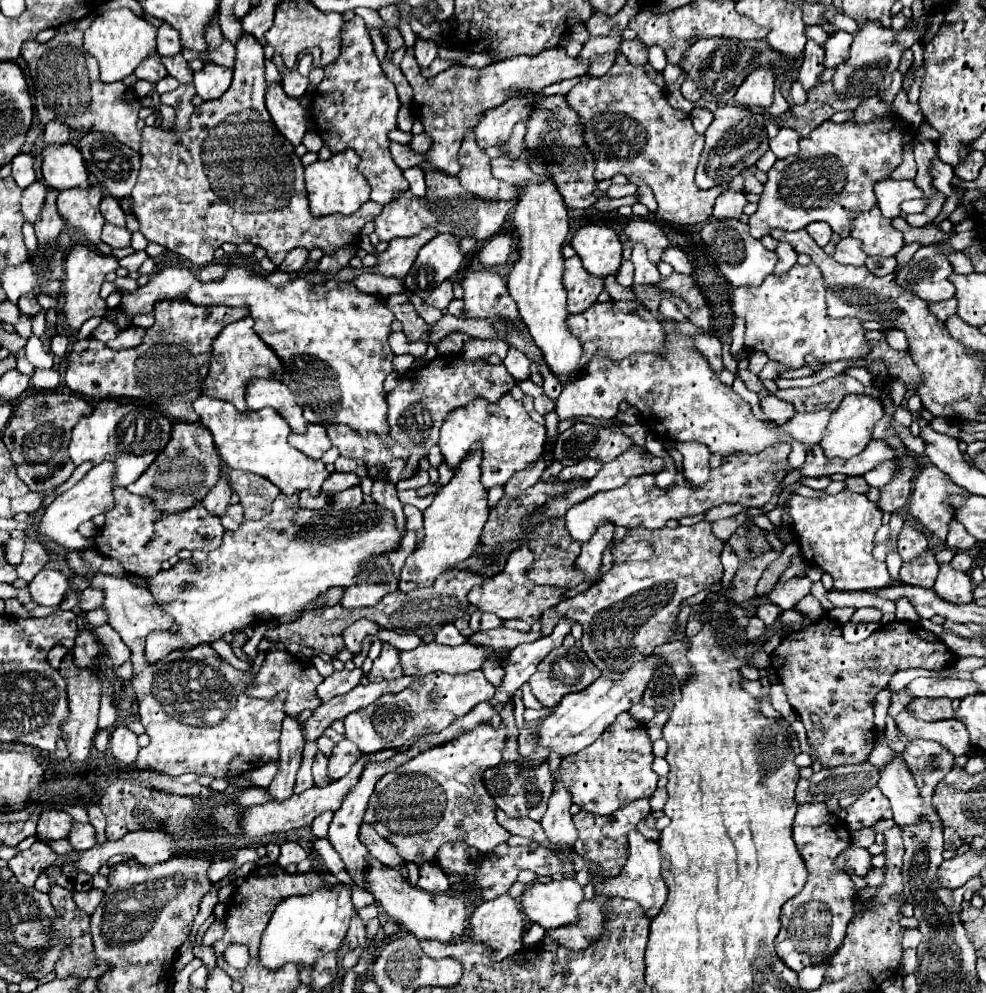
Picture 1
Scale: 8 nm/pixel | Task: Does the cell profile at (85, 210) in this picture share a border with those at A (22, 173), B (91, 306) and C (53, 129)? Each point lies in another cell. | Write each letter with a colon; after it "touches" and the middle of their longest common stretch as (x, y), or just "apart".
A: apart
B: touches (86, 244)
C: apart

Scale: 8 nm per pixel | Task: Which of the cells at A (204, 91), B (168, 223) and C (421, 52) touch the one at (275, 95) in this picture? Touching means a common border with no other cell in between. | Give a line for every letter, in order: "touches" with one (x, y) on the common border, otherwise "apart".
A: apart
B: touches (272, 119)
C: apart

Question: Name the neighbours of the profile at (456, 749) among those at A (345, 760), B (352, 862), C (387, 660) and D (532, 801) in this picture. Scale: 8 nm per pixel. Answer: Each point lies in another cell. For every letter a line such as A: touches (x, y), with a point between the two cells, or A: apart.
A: apart
B: touches (375, 787)
C: apart
D: touches (485, 784)

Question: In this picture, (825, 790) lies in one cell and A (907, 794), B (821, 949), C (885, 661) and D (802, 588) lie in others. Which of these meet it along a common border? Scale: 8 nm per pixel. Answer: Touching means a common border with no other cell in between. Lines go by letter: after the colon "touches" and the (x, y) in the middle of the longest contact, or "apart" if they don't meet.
A: touches (879, 776)
B: touches (811, 802)
C: touches (844, 764)
D: apart

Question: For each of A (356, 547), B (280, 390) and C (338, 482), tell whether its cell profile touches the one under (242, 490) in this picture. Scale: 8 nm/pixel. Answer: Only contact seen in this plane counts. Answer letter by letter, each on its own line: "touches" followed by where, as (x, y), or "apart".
A: touches (267, 514)
B: apart
C: apart

